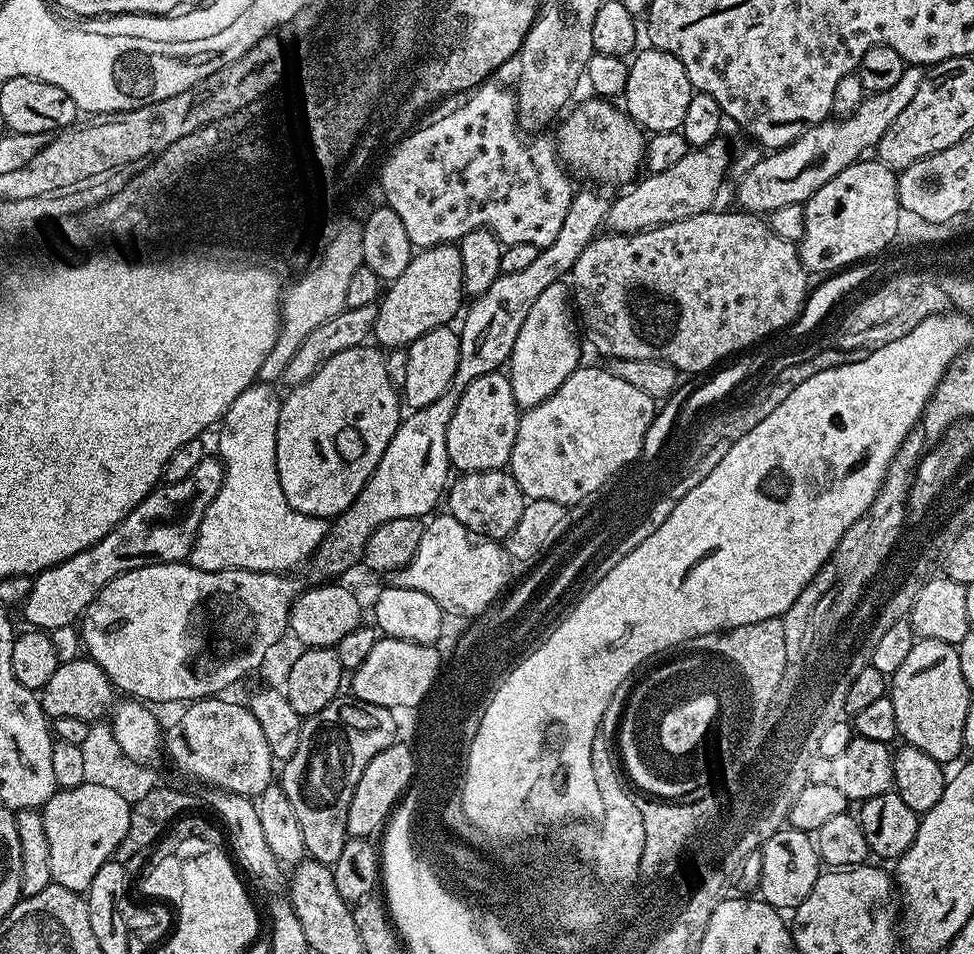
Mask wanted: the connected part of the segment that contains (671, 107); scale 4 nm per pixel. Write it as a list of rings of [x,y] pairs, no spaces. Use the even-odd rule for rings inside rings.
[[[651,46],[645,49],[645,52],[637,51],[631,57],[622,107],[645,133],[679,132],[694,91],[690,78],[686,78],[686,66],[682,66],[674,54],[666,54]]]

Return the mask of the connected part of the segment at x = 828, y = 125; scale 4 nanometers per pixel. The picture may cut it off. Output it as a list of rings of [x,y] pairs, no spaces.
[[[905,67],[902,78],[898,79],[894,86],[885,92],[873,92],[865,95],[864,100],[858,106],[858,110],[854,110],[849,116],[823,120],[820,124],[815,124],[813,128],[806,129],[786,147],[777,148],[761,155],[757,164],[748,173],[739,177],[740,185],[736,188],[736,200],[740,204],[737,205],[745,212],[770,214],[774,210],[778,210],[778,206],[794,206],[807,202],[819,188],[826,186],[826,182],[830,182],[830,178],[834,178],[839,172],[846,170],[846,166],[850,166],[861,159],[867,153],[864,152],[867,148],[868,151],[875,149],[876,144],[882,138],[882,134],[886,134],[890,122],[894,122],[894,118],[898,118],[898,114],[902,114],[902,110],[906,110],[906,105],[914,99],[918,86],[922,86],[924,74],[925,69],[923,67]]]

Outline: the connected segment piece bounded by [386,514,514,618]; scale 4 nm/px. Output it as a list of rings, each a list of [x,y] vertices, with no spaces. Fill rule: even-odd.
[[[436,514],[424,524],[422,542],[418,542],[414,558],[410,558],[405,568],[387,573],[386,580],[394,588],[422,590],[422,594],[434,598],[434,602],[438,602],[440,609],[449,617],[477,618],[485,615],[505,595],[512,568],[514,561],[508,557],[503,543],[487,538],[474,542],[458,518]]]

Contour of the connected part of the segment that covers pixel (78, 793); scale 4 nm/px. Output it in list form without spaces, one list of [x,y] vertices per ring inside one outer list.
[[[86,784],[73,788],[62,788],[53,794],[42,809],[42,823],[46,826],[46,838],[50,841],[50,874],[52,883],[66,886],[71,892],[87,893],[90,882],[94,882],[94,874],[102,870],[108,860],[113,859],[116,848],[130,828],[130,814],[132,805],[122,798],[115,790],[107,786]]]

